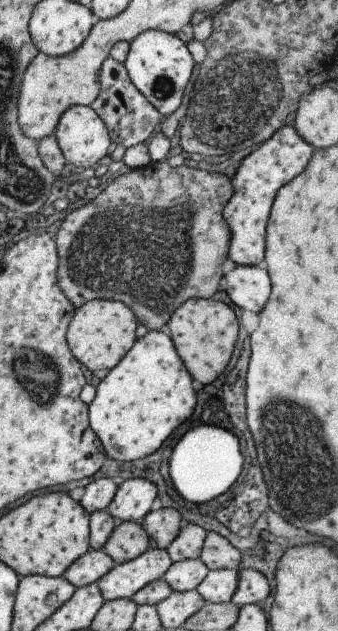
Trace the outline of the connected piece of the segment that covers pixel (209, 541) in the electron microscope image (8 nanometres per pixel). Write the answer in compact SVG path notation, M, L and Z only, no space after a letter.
M206 532L199 559L209 570L227 568L238 570L240 553L229 542L219 534Z

